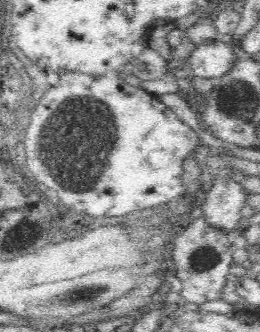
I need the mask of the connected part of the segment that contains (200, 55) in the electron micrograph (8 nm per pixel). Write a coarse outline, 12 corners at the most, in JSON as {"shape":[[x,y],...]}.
{"shape":[[215,39],[199,44],[185,66],[217,81],[231,71],[234,47]]}

